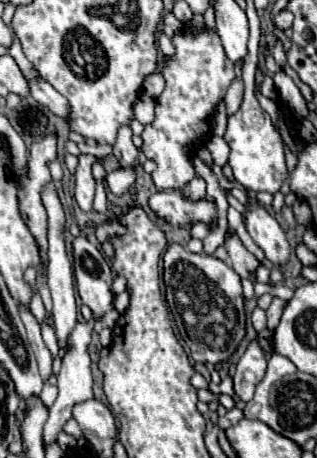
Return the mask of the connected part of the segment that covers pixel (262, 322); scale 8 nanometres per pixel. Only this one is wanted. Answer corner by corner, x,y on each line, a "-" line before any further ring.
256,307
251,314
251,323
257,333
267,327
266,321
266,311

